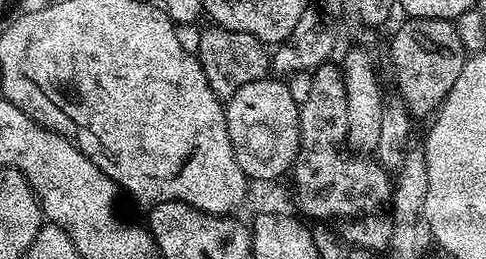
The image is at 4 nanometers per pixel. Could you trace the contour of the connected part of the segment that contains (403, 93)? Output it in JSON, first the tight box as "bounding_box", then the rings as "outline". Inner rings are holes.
{"bounding_box":[392,18,466,116],"outline":[[[408,18],[392,38],[392,66],[396,69],[398,93],[412,116],[435,115],[449,94],[457,89],[466,51],[455,21],[446,18]]]}

